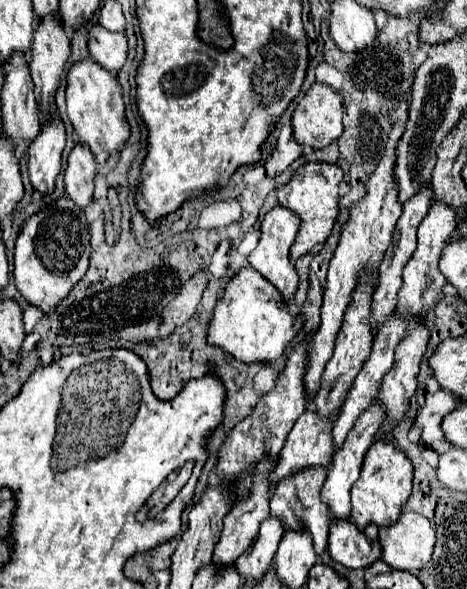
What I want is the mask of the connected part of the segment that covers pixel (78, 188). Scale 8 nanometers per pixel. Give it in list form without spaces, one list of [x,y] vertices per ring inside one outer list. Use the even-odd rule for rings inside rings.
[[[75,144],[69,154],[69,166],[65,170],[65,190],[67,196],[79,206],[85,208],[93,200],[95,190],[95,156],[85,144]]]

